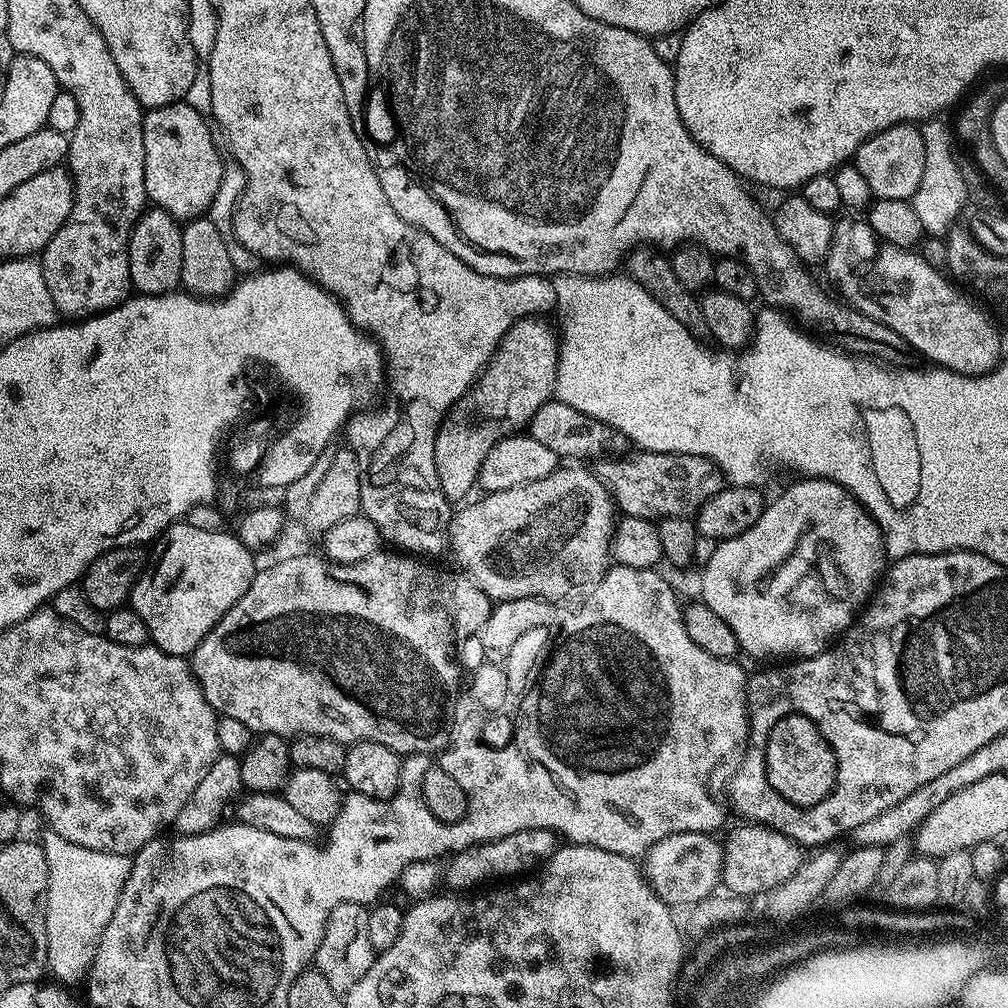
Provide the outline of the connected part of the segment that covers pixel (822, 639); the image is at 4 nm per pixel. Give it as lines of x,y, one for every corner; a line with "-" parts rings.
800,478
795,482
765,507
762,518
750,530
738,534
738,538
719,541
702,565
699,599
734,630
744,654
780,656
776,658
817,656
852,627
886,572
880,527
845,488
833,480
819,478

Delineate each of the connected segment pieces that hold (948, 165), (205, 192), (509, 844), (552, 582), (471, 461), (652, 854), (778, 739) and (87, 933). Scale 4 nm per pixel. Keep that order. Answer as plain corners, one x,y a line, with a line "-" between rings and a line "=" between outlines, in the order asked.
932,122
921,127
920,133
926,142
926,170
922,170
922,182
912,195
910,203
914,214
918,214
921,229
932,228
931,235
940,238
959,221
956,219
968,200
968,184
964,181
963,170
956,165
955,154
952,153
953,129
939,128
936,122
=
187,102
149,108
144,113
144,181
146,194
155,207
169,212
174,219
181,222
193,220
195,216
205,215
214,202
214,194
218,194
218,186
222,186
222,170
225,157
216,149
216,140
208,129
209,121
204,121
205,113
192,107
=
518,830
518,834
506,834
506,838
498,838
489,844
478,844
475,848
455,853
451,857
452,865
448,864
446,868
446,884
448,882
452,887
449,889
452,890
470,890
479,880
496,880
499,876
516,878
543,865
545,860
549,860
555,854
557,847
558,837
555,832
=
568,466
572,468
557,467
556,471
546,478
542,478
538,482
530,482
522,486
514,486
514,490
498,490
481,495
481,500
473,499
471,502
465,503
464,508
455,513
450,525
450,550
456,554
457,560
460,562
465,573
473,582
480,587
487,595
489,600
493,602
501,602
514,599
534,599
539,597
544,601
563,601
567,593
571,593
575,588
583,588
591,590
604,577
605,572
610,567
610,557
608,554
608,545
611,543
612,529
614,527
614,505
612,497
608,491
598,482
598,478
593,471
586,469
584,466
=
537,314
523,316
514,322
514,326
510,326
508,333
500,340
498,351
487,361
478,383
471,389
472,404
484,421
481,424
464,425
460,420
448,418
439,425
434,462
438,470
438,482
449,502
467,501
473,495
472,487
477,487
482,462
498,439
495,426
488,420
496,420
498,431
510,434
531,424
536,411
553,399
561,341
557,329
555,332
544,320
547,319
=
707,832
672,834
646,853
642,860
642,871
665,904
695,906
721,887
724,875
724,846
716,839
715,835
=
788,715
780,719
768,733
764,750
767,777
774,790
787,801
809,808
817,805
833,791
837,778
836,755
812,720
804,715
=
51,830
45,833
42,843
48,859
47,971
53,972
61,985
73,986
87,977
88,968
94,962
98,942
110,918
114,918
118,894
122,894
122,886
126,886
126,878
130,878
132,857
86,850
86,846
66,842
62,834

